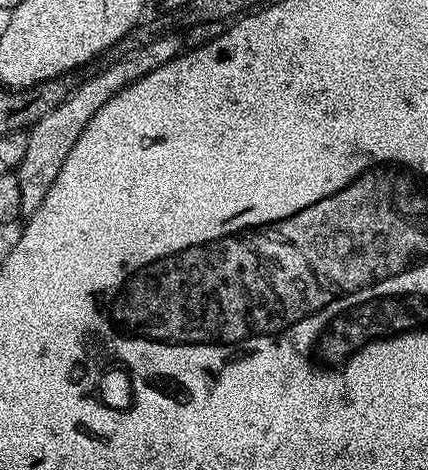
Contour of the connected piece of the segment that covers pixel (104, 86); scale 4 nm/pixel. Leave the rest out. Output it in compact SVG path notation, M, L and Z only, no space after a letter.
M168 36L157 39L156 42L135 53L121 54L116 59L119 61L112 62L107 69L100 70L95 77L88 78L83 85L76 86L74 90L71 88L54 109L48 111L29 127L28 152L24 154L24 159L16 170L20 183L20 203L23 214L35 213L40 207L40 203L44 203L44 195L48 195L56 175L60 175L60 167L64 167L64 159L68 159L68 151L72 151L76 139L80 139L80 135L84 131L84 127L88 127L92 115L96 115L96 111L100 111L100 107L104 107L104 103L108 103L108 99L112 99L112 95L116 95L124 87L136 83L136 79L156 71L156 67L168 63L173 57L177 57L179 52L179 38Z

